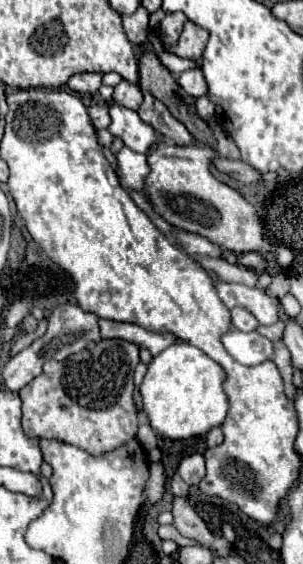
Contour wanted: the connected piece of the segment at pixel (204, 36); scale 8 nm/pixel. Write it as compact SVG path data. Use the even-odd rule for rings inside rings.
M187 22L177 44L173 46L165 46L167 52L179 56L179 58L189 58L189 60L199 60L203 50L205 50L205 44L209 40L209 32L199 28L197 24L193 22Z

